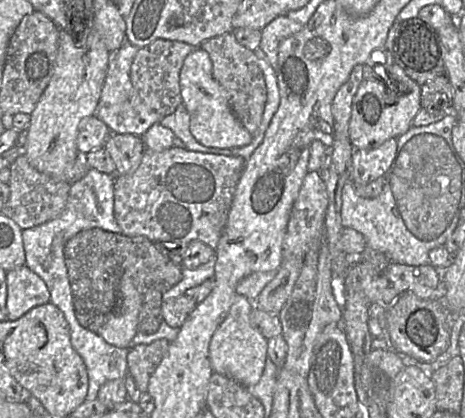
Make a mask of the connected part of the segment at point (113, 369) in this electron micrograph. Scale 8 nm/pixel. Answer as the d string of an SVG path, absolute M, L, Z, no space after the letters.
M74 308L65 311L71 345L83 359L88 373L85 401L91 401L97 398L99 389L104 383L129 375L127 355L130 348L114 346L106 342L97 332L81 326Z

